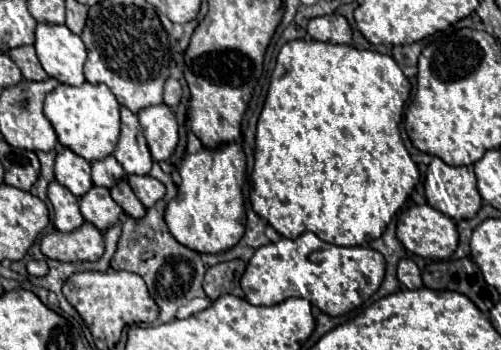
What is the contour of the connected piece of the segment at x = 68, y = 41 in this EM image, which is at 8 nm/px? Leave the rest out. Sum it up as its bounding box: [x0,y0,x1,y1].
[35,24,87,86]

